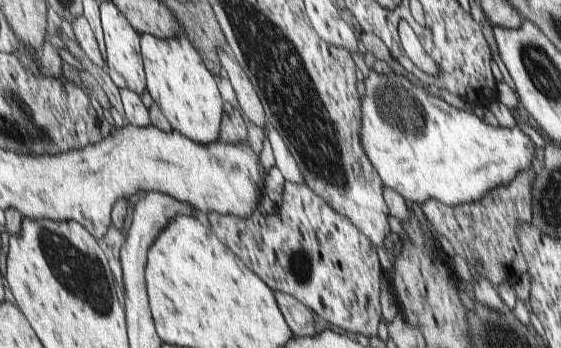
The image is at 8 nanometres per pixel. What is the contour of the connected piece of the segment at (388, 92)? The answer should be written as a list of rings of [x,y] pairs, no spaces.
[[[370,69],[368,75],[363,83],[366,95],[364,126],[360,131],[361,146],[384,186],[401,194],[409,204],[422,205],[431,199],[454,207],[473,204],[495,187],[509,184],[516,174],[529,170],[534,164],[535,144],[518,125],[515,128],[491,126],[469,113],[468,108],[457,109],[398,73],[383,75]]]

